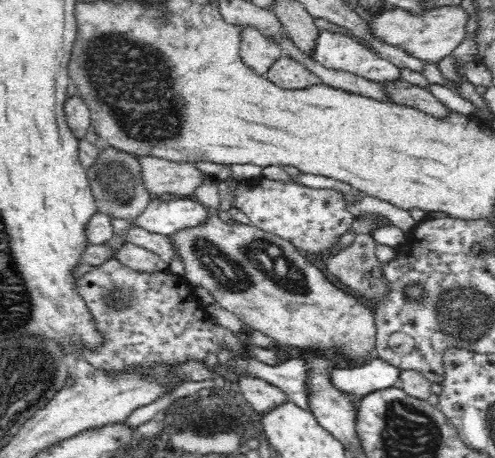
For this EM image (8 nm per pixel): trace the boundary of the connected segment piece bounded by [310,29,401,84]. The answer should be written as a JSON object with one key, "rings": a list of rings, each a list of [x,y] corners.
{"rings":[[[322,29],[318,32],[318,38],[314,42],[312,54],[310,54],[316,62],[320,62],[324,68],[332,68],[332,70],[344,70],[344,72],[352,72],[362,78],[376,81],[376,83],[384,83],[386,81],[395,81],[400,79],[400,68],[392,64],[389,60],[382,58],[375,50],[362,44],[354,36],[347,34],[328,31]]]}

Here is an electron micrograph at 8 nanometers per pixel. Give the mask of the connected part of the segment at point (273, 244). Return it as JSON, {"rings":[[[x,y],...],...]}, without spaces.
{"rings":[[[216,215],[210,216],[202,225],[178,230],[172,235],[151,233],[131,226],[125,240],[153,252],[168,264],[180,258],[187,282],[206,288],[216,302],[236,314],[246,328],[260,330],[274,338],[277,346],[296,346],[301,351],[337,348],[339,356],[348,360],[374,357],[377,328],[370,304],[366,304],[362,296],[351,296],[338,289],[338,284],[334,284],[334,280],[330,280],[314,260],[310,260],[310,255],[294,249],[290,241],[254,226],[226,224]]]}

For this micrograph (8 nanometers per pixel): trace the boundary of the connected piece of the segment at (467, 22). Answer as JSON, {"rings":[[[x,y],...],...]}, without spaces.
{"rings":[[[460,4],[456,6],[440,6],[424,13],[421,17],[408,13],[406,9],[396,7],[394,10],[383,8],[369,23],[371,31],[378,37],[401,48],[406,54],[426,62],[439,63],[452,55],[452,51],[464,40],[468,39],[468,30],[473,27],[473,14]]]}

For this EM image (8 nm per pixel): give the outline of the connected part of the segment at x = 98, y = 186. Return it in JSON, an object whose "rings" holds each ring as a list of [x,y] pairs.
{"rings":[[[114,147],[106,148],[95,165],[87,169],[87,177],[96,199],[97,210],[108,214],[112,218],[124,219],[126,221],[137,218],[146,210],[152,196],[144,189],[142,180],[138,177],[140,167],[138,160],[130,153],[118,152]]]}

